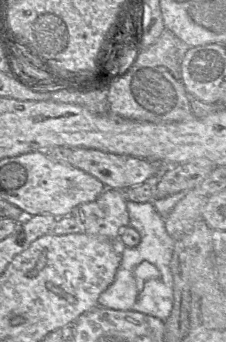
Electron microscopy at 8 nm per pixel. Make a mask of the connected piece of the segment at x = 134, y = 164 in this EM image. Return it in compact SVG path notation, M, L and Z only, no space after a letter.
M73 148L70 164L99 179L107 188L126 191L158 174L157 166L143 158L91 148Z

